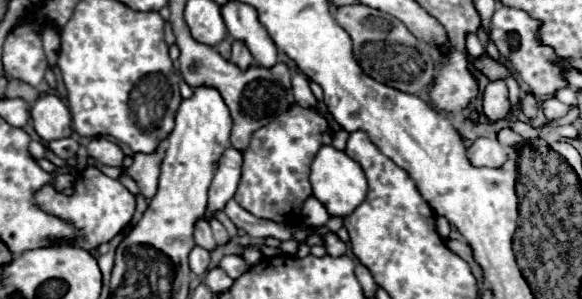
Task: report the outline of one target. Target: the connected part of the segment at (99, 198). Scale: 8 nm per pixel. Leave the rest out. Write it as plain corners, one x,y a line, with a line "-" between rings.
87,167
79,173
73,187
73,195
63,195
53,185
43,185
35,193
35,205
45,213
63,219
67,225
71,223
83,237
85,245
79,247
93,251
99,245
109,243
131,223
131,217
135,213
135,195
129,193
127,187
121,185
117,179
111,179
101,173
97,167

